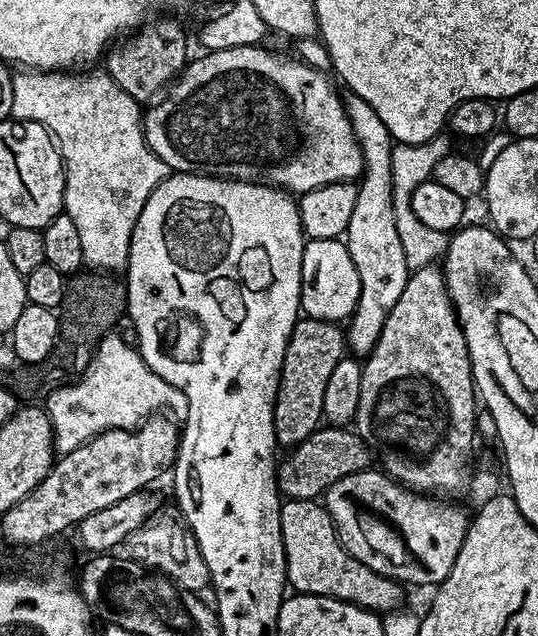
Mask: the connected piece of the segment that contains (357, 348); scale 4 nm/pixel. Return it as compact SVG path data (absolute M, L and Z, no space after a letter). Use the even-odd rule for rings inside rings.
M347 92L344 100L346 114L362 152L363 172L357 182L356 208L352 211L352 219L348 219L344 234L348 255L352 255L356 271L360 271L360 299L353 315L348 318L345 335L351 354L368 355L376 347L380 331L384 331L384 323L392 307L396 307L396 299L400 299L412 270L406 265L404 247L400 243L400 234L396 232L396 215L392 211L392 151L396 142L388 127L384 127L384 119L380 119L364 99Z

